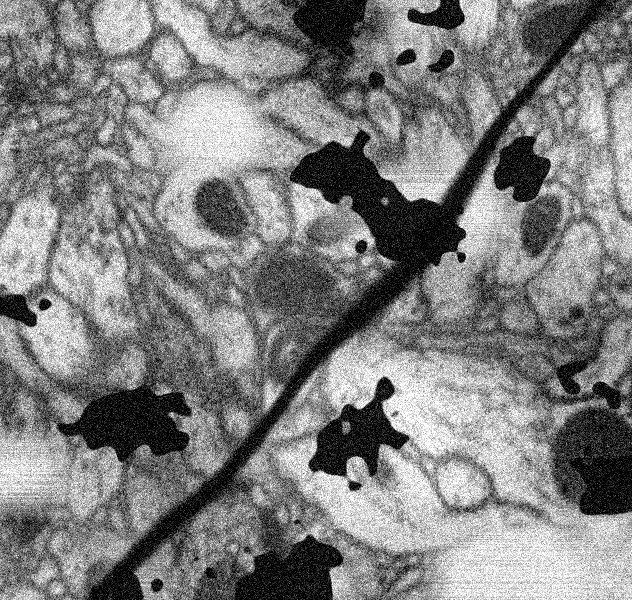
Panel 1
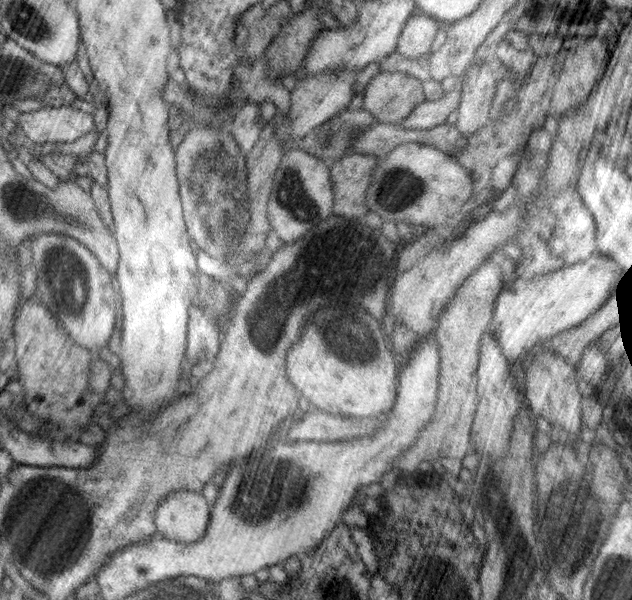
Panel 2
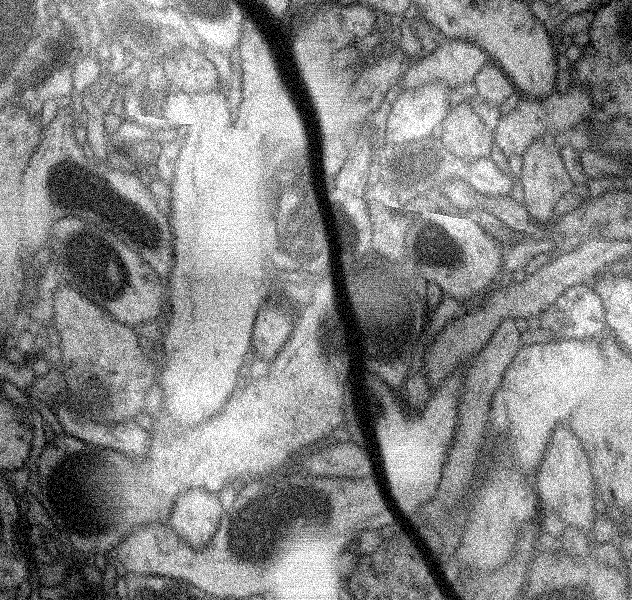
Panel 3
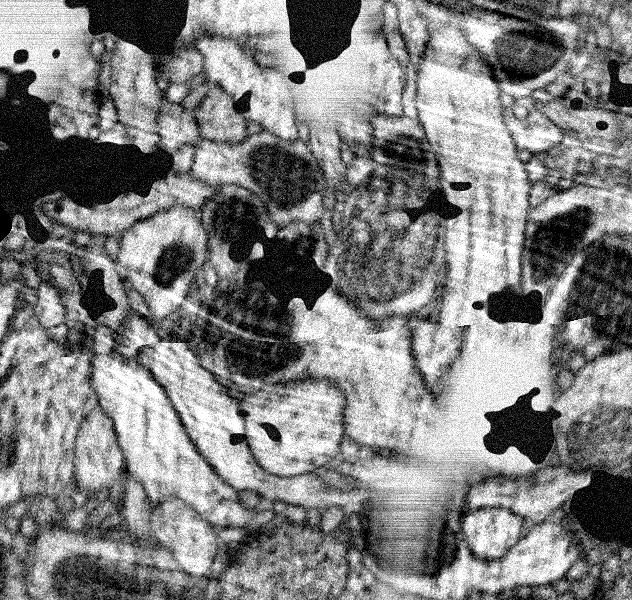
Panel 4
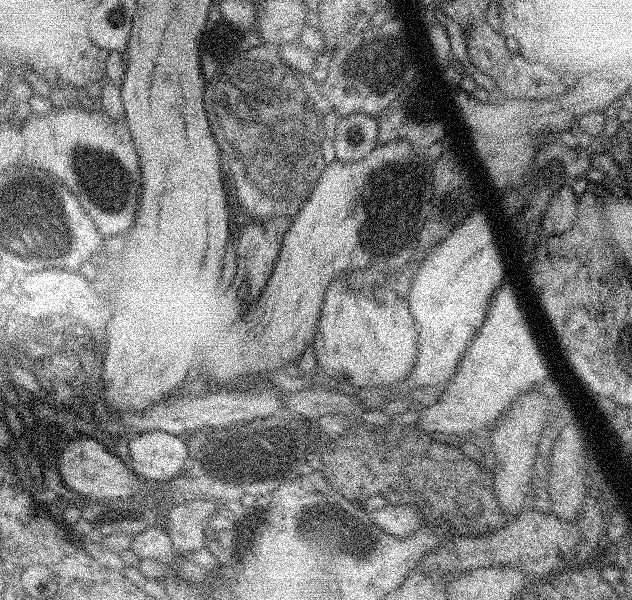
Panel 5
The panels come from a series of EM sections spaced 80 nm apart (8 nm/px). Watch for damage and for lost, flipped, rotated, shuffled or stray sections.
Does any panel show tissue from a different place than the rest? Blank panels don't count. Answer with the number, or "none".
none

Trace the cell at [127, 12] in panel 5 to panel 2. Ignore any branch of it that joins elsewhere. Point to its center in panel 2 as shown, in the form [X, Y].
[60, 124]

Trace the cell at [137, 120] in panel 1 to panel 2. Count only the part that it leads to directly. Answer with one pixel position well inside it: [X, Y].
[425, 115]

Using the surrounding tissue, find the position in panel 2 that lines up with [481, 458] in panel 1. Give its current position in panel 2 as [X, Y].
[157, 503]

